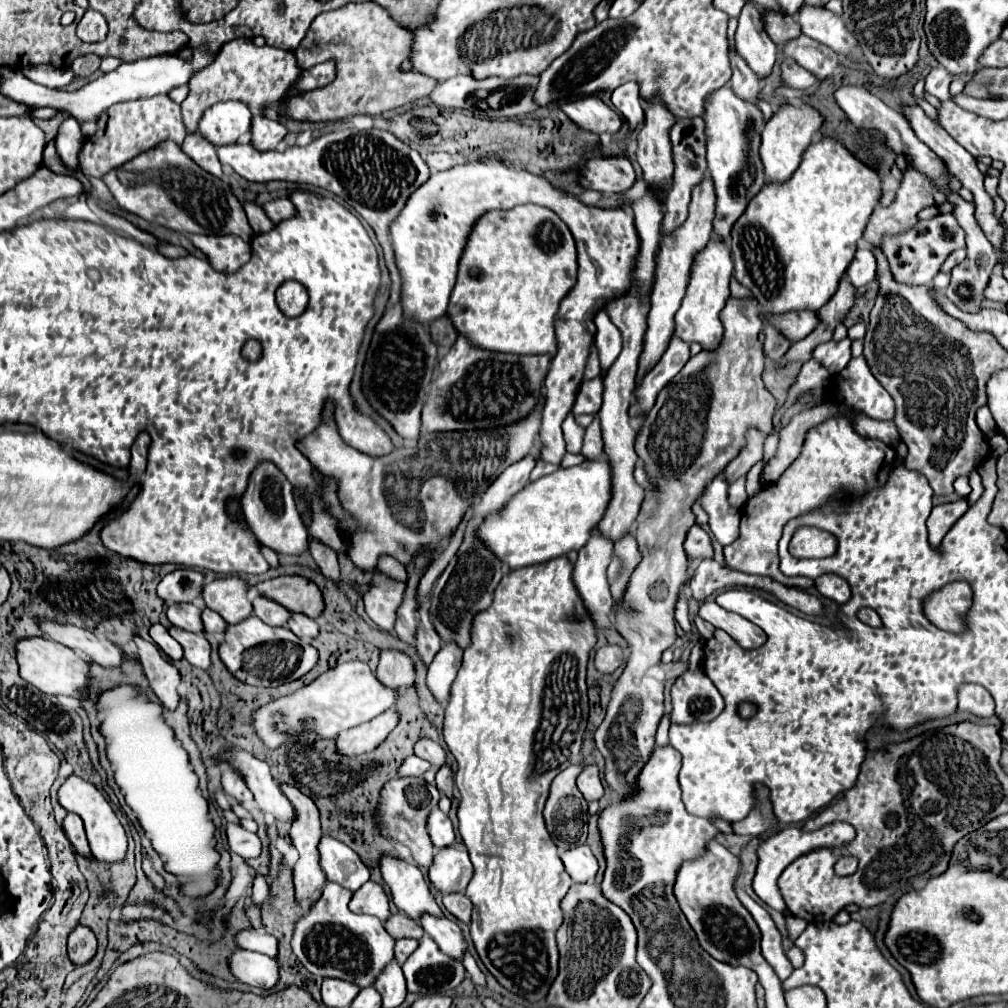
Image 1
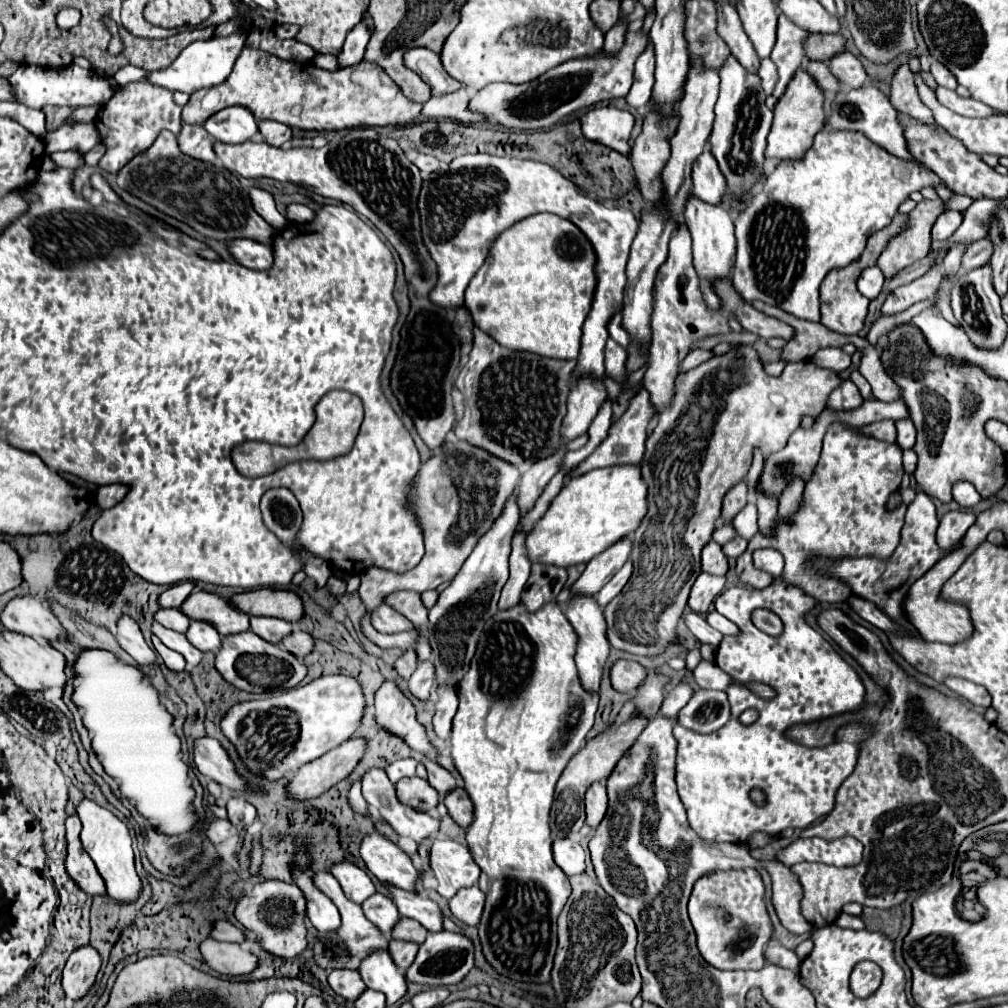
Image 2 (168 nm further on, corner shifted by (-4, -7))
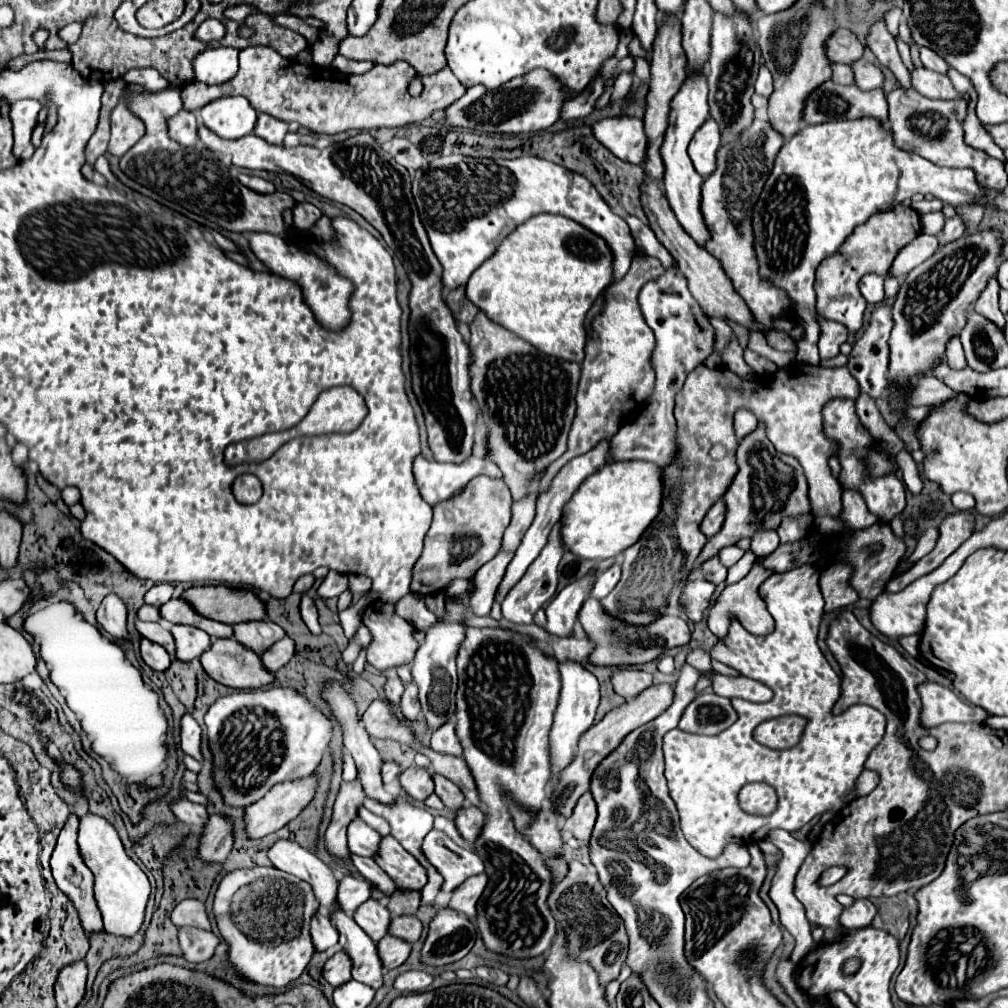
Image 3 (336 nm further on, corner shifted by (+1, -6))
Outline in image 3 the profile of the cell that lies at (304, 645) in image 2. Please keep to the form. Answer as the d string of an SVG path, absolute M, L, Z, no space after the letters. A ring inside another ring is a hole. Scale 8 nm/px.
M284 636L282 640L278 640L274 646L270 646L262 654L262 660L264 660L266 668L270 668L270 672L278 672L292 658L294 658L294 640L290 640L288 636Z

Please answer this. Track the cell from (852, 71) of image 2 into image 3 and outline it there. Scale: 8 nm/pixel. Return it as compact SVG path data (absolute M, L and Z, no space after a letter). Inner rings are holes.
M860 58L860 60L852 62L850 68L854 72L854 82L856 82L856 86L860 90L874 90L874 88L882 86L884 76L882 76L882 72L874 64L870 64L870 62Z

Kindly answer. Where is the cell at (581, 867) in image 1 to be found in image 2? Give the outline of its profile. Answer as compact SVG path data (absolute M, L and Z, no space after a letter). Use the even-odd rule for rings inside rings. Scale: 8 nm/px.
M569 837L553 839L553 859L563 869L565 875L577 875L585 871L585 851L577 841Z

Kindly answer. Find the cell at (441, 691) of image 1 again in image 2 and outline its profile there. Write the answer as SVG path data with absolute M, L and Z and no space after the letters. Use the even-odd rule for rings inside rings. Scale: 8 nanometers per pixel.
M445 685L435 687L435 693L437 693L437 701L435 701L437 713L433 717L433 725L437 737L447 741L451 735L451 721L457 711L457 693L453 689L447 689Z

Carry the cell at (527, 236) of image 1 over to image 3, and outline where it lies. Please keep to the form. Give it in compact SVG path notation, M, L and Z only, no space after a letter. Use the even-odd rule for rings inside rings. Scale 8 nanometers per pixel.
M538 214L508 234L492 258L468 280L466 296L494 324L514 332L540 352L582 362L584 316L612 280L612 256L604 240L570 218Z

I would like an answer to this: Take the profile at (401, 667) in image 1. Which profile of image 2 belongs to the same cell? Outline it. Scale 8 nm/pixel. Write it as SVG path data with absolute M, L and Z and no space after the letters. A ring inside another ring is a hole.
M385 681L379 687L379 691L375 693L375 721L387 733L399 737L405 745L409 745L409 749L419 751L419 753L431 757L433 761L437 761L439 765L443 765L449 773L453 773L459 779L459 785L463 787L461 775L457 773L451 757L437 753L433 749L433 745L427 739L425 727L415 719L415 709L413 709L411 701L391 681Z

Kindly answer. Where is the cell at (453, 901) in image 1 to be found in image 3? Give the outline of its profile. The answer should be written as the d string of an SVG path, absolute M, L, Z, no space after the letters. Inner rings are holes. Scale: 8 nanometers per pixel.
M486 874L468 878L452 892L452 900L448 906L454 908L458 914L464 914L470 920L474 920L476 918L476 902L482 896L484 888L486 888Z

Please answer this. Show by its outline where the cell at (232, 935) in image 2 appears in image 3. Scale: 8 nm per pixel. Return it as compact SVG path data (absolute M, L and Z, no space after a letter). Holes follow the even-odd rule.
M182 900L174 912L172 912L172 922L176 926L194 926L202 930L212 930L210 918L206 914L206 906L200 900Z

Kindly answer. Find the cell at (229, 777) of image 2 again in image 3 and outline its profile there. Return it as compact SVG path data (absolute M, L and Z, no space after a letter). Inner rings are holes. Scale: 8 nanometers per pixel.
M186 714L182 718L182 734L180 734L180 748L184 754L192 756L194 760L202 762L202 752L200 752L200 726L196 720Z

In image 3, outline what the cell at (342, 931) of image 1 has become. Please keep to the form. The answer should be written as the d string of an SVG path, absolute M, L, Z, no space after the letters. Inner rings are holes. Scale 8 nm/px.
M280 840L270 848L268 858L278 870L294 874L312 886L312 892L320 902L320 912L326 910L328 914L330 912L334 914L342 910L336 898L338 880L332 874L332 870L316 854L304 850L296 842Z

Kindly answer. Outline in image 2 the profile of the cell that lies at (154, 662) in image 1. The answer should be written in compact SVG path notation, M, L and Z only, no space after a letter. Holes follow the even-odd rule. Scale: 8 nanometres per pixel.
M119 617L115 639L121 645L121 649L125 649L135 661L139 661L139 665L147 665L155 661L155 653L147 647L139 631L139 625L131 617Z

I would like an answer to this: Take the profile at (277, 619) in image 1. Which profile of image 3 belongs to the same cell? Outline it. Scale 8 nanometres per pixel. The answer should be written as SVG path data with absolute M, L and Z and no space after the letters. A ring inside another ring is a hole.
M270 620L234 624L234 638L238 638L242 644L246 644L248 648L252 648L258 654L264 654L274 642L278 642L284 636L286 636L286 632Z

